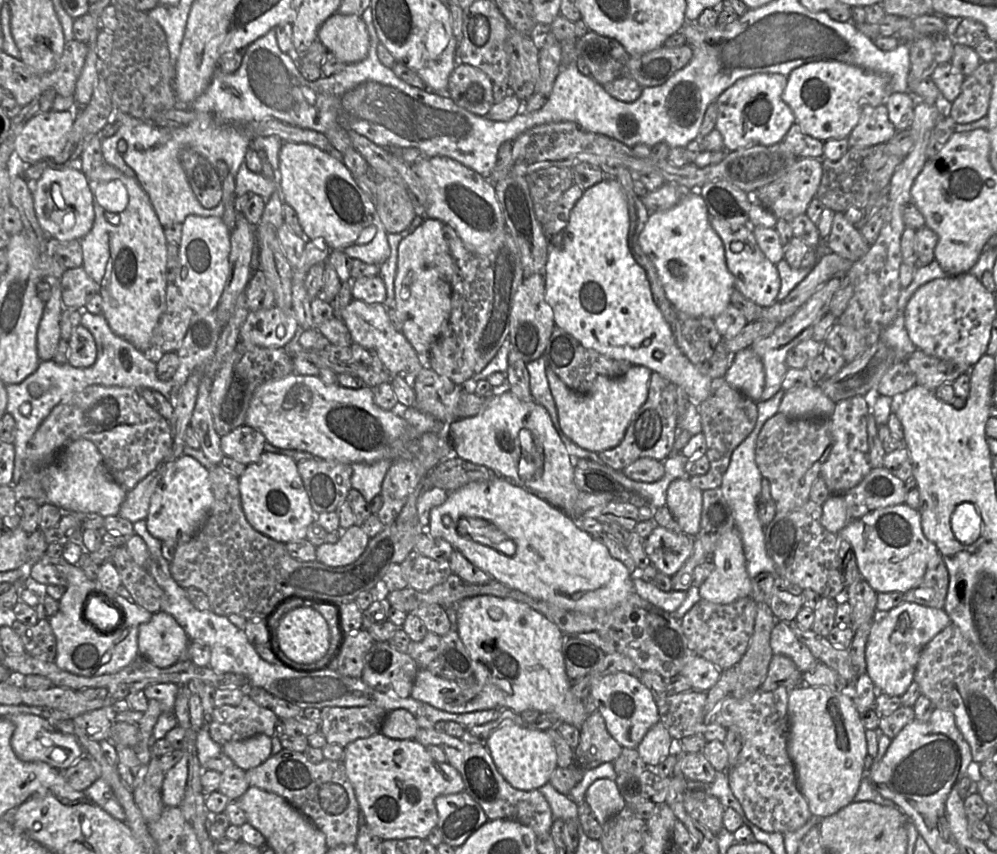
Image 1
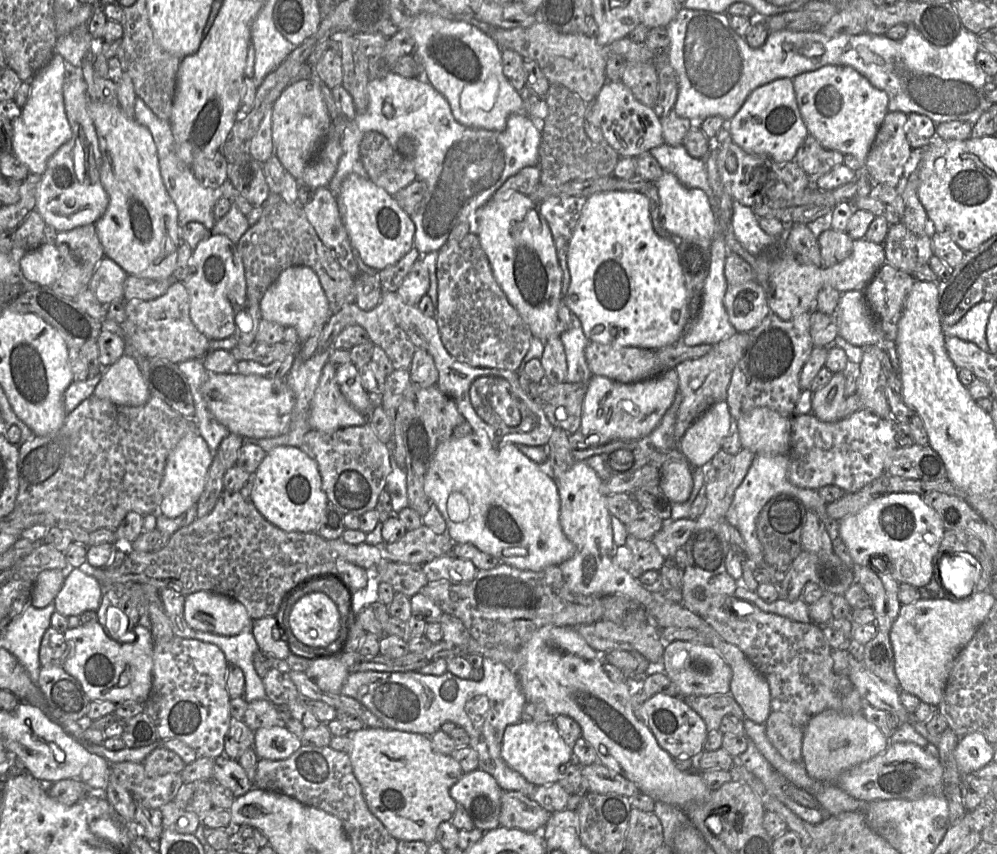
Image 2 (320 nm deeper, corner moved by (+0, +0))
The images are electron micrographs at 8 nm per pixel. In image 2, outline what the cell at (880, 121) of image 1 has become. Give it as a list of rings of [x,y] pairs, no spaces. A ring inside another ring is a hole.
[[[888,112],[866,159],[866,168],[878,184],[897,188],[912,148],[906,139],[907,114]]]

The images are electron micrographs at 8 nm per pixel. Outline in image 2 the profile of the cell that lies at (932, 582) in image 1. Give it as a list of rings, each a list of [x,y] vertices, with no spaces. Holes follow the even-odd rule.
[[[957,553],[953,555],[944,555],[938,561],[940,584],[957,599],[948,599],[954,602],[962,600],[964,594],[969,594],[972,591],[973,586],[979,580],[979,572],[981,572],[981,566],[977,560],[967,553]]]

